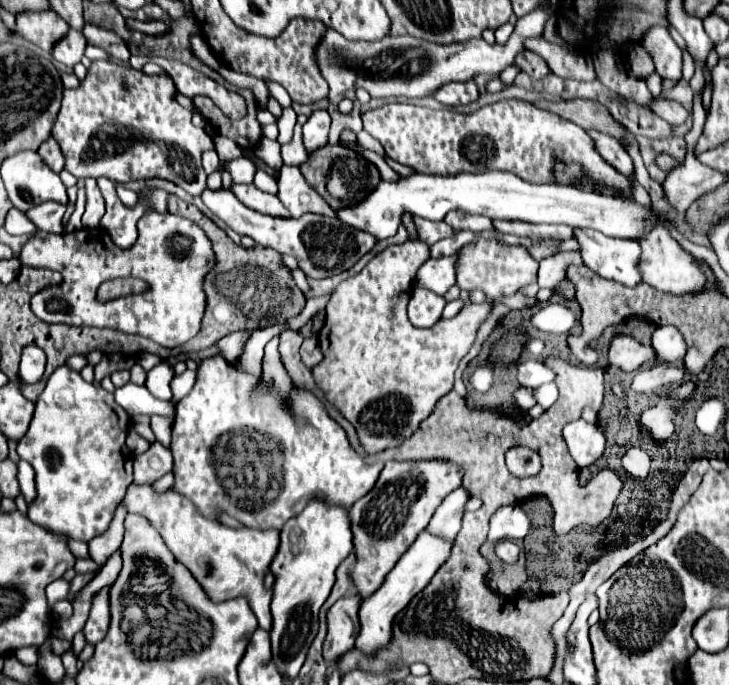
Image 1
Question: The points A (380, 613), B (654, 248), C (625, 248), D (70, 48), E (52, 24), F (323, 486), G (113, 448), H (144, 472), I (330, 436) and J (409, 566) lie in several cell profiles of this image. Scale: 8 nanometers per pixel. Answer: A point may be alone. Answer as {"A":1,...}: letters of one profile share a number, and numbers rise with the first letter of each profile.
{"A":1,"B":2,"C":3,"D":4,"E":5,"F":6,"G":7,"H":8,"I":6,"J":1}

